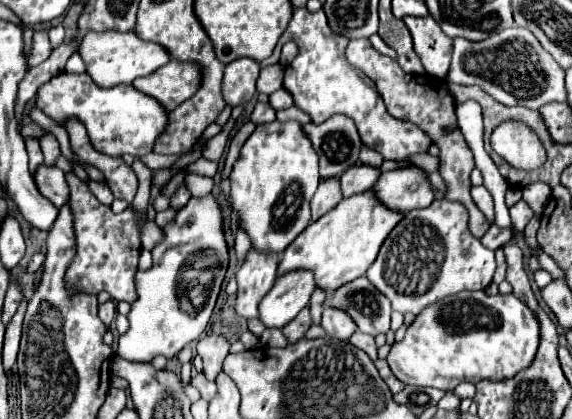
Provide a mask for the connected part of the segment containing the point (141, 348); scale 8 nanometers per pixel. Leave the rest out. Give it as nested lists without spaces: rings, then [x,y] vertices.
[[[205,195],[201,199],[189,199],[185,207],[181,207],[171,223],[163,229],[163,241],[159,241],[153,249],[153,265],[147,271],[139,271],[135,285],[137,285],[137,299],[131,303],[131,311],[127,315],[129,329],[119,337],[117,355],[129,361],[149,363],[155,355],[165,355],[167,359],[175,357],[187,343],[199,341],[205,333],[215,301],[221,291],[221,283],[225,279],[229,267],[229,247],[223,233],[223,211],[219,201],[213,195]]]

